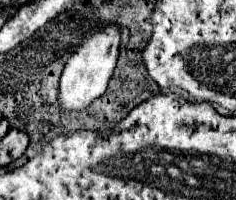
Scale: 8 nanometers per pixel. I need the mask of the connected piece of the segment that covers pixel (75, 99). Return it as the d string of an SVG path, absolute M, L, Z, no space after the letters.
M110 23L98 31L94 31L66 61L66 67L60 77L60 107L62 111L78 111L88 107L94 99L102 97L106 85L114 73L116 59L120 47L120 29L118 23Z

